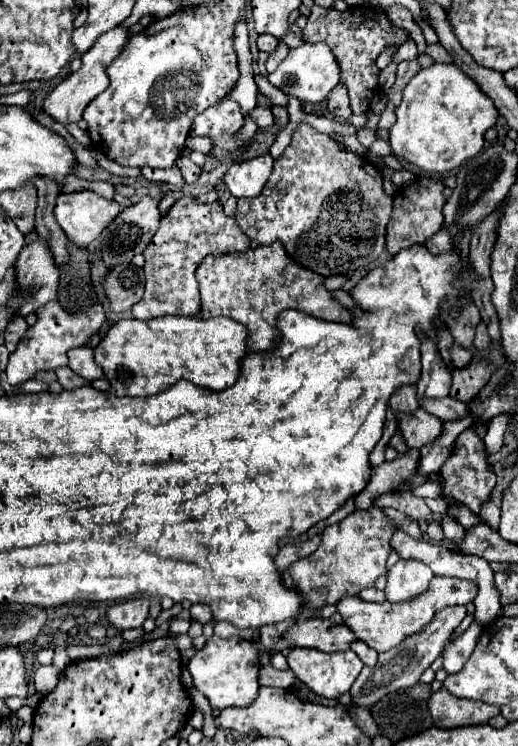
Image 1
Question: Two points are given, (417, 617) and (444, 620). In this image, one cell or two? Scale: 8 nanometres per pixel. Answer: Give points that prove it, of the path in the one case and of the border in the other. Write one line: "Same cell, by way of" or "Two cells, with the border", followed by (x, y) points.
Two cells, with the border (410, 636), (413, 633), (419, 632), (419, 629), (424, 628), (426, 624), (429, 624), (429, 621), (432, 621), (436, 612), (447, 607), (458, 606)

